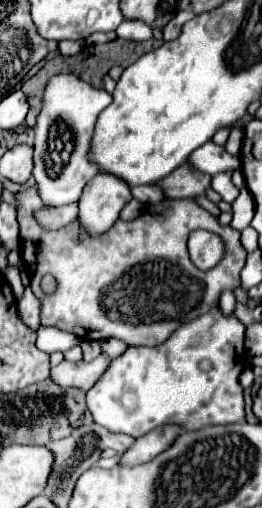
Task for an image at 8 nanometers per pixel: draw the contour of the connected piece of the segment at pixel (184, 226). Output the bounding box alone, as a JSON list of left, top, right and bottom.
[16,185,246,345]

